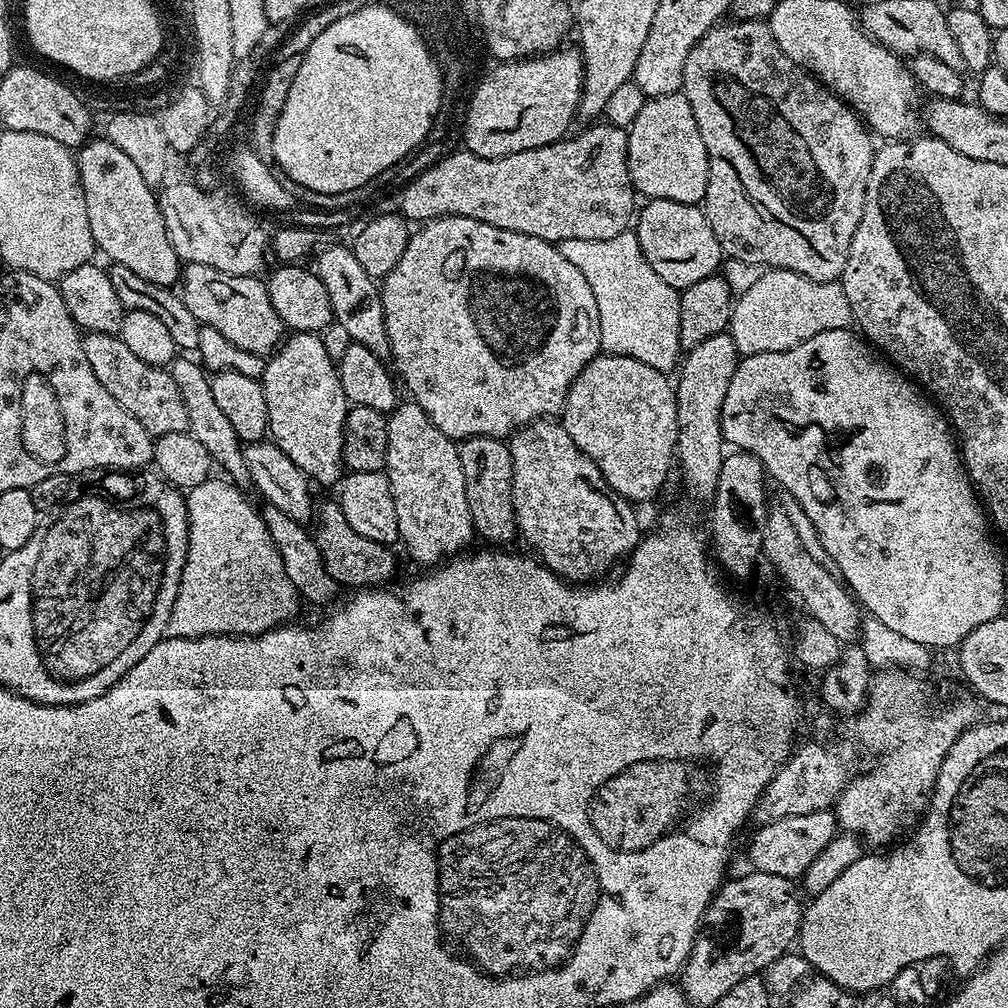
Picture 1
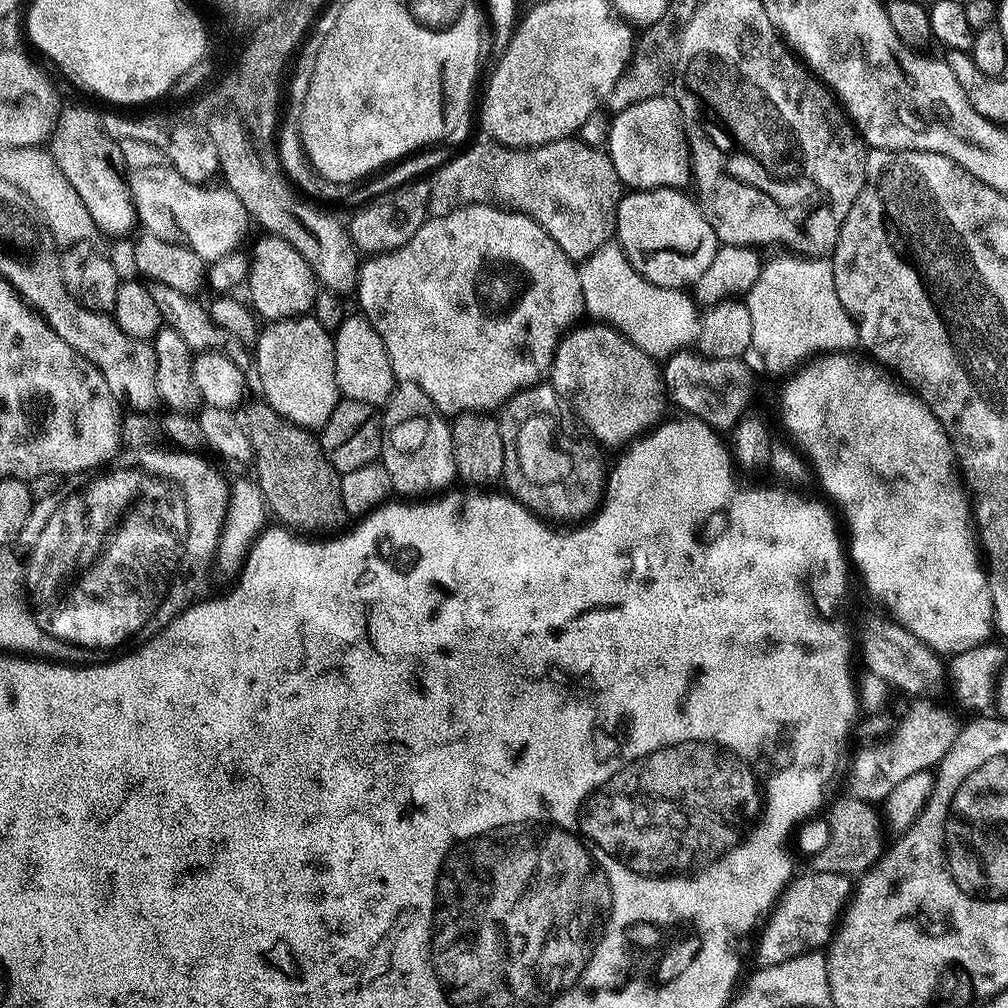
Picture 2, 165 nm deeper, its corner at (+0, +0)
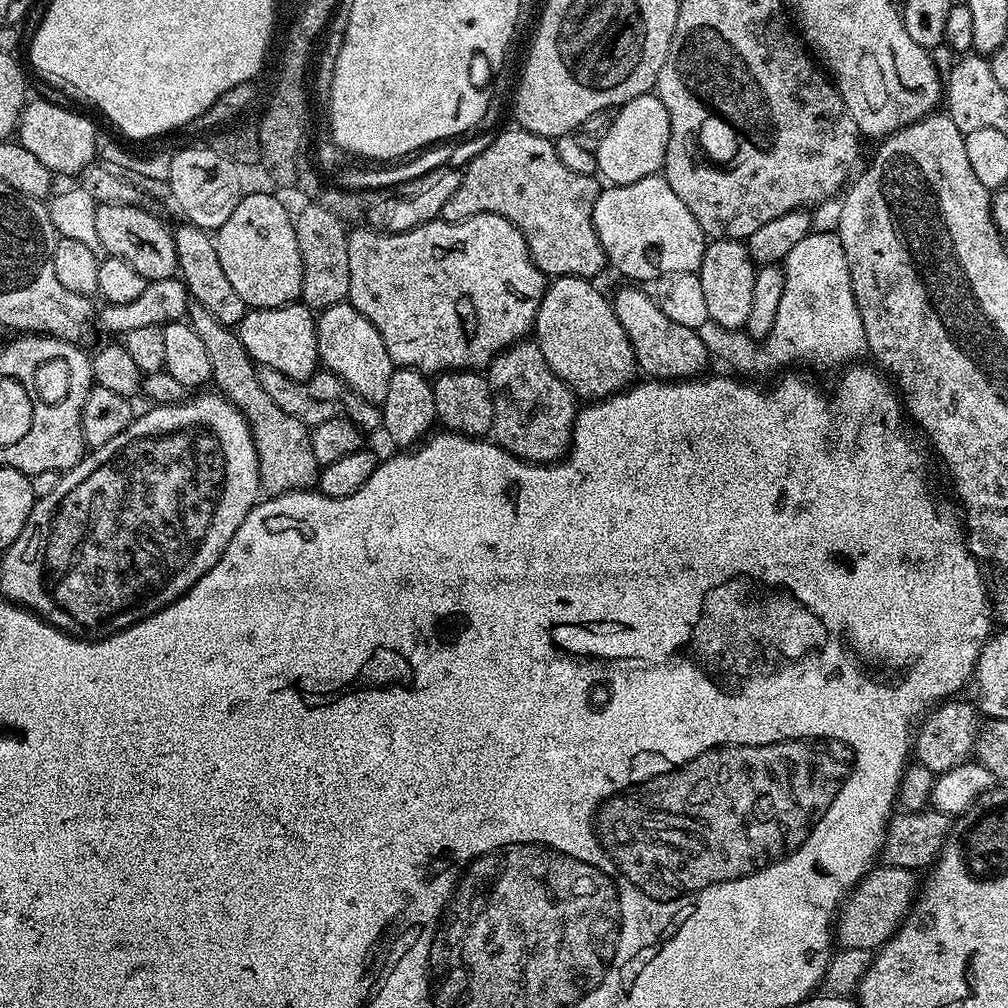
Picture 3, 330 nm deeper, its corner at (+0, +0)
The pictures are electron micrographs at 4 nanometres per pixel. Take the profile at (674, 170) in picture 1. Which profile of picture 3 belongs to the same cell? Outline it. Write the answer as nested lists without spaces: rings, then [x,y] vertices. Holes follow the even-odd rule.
[[[649,94],[630,98],[630,102],[615,109],[612,124],[599,137],[595,150],[599,175],[609,185],[638,182],[647,176],[655,176],[663,169],[666,146],[670,142],[670,114],[662,106],[659,96]]]

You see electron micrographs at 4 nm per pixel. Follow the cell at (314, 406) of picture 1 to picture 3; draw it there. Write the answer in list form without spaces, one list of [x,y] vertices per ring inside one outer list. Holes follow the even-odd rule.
[[[303,303],[283,304],[281,308],[253,308],[238,326],[242,346],[256,364],[269,364],[292,380],[308,380],[318,371],[320,355],[316,337],[316,316]]]

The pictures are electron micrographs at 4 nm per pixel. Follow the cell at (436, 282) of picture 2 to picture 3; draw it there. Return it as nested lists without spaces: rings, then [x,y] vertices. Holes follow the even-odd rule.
[[[483,212],[465,220],[446,220],[437,218],[428,224],[418,226],[405,232],[378,232],[367,226],[356,226],[349,231],[348,249],[350,250],[350,290],[347,303],[354,305],[382,334],[382,342],[386,346],[386,354],[390,354],[396,368],[412,368],[415,372],[439,374],[441,372],[463,372],[465,370],[484,370],[512,344],[518,344],[533,331],[538,314],[538,306],[544,297],[546,277],[542,270],[530,258],[530,250],[526,246],[526,238],[506,218],[493,212]]]

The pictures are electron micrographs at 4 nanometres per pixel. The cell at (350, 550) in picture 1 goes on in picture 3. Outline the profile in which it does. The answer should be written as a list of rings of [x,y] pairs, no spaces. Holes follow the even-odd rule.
[[[197,303],[189,307],[186,320],[192,325],[194,334],[198,334],[198,338],[202,338],[202,343],[206,345],[206,355],[209,356],[212,367],[211,383],[242,413],[251,427],[252,441],[258,454],[261,489],[269,497],[311,489],[318,480],[318,465],[314,458],[309,425],[286,414],[286,410],[277,406],[266,395],[266,390],[262,390],[256,364],[249,356],[246,346],[242,346],[240,333],[235,327],[218,322],[210,310]]]

